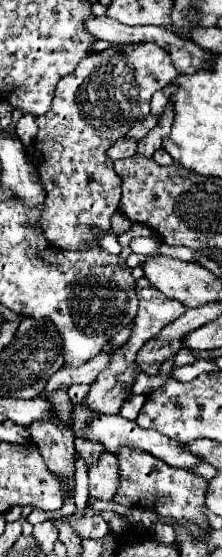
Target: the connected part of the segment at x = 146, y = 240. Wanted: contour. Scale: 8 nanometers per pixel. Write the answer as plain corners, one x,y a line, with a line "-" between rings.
152,237
133,238
129,244
133,253
153,254
159,248
159,242
155,242

